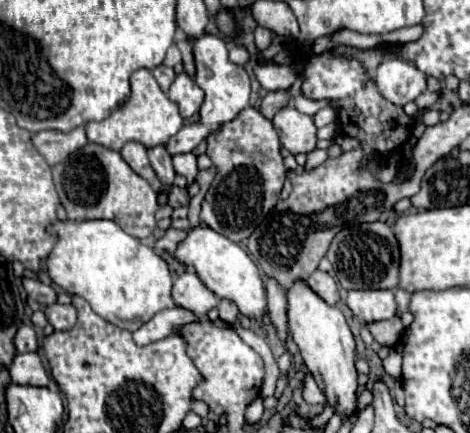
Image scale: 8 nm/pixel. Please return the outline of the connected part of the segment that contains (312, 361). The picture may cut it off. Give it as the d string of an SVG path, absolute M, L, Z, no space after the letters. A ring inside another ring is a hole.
M296 281L286 289L288 301L288 331L296 341L304 365L326 393L328 403L336 407L336 413L350 415L356 411L356 343L350 333L350 327L342 315L342 311L334 305L328 305L322 297L318 297L306 281Z

